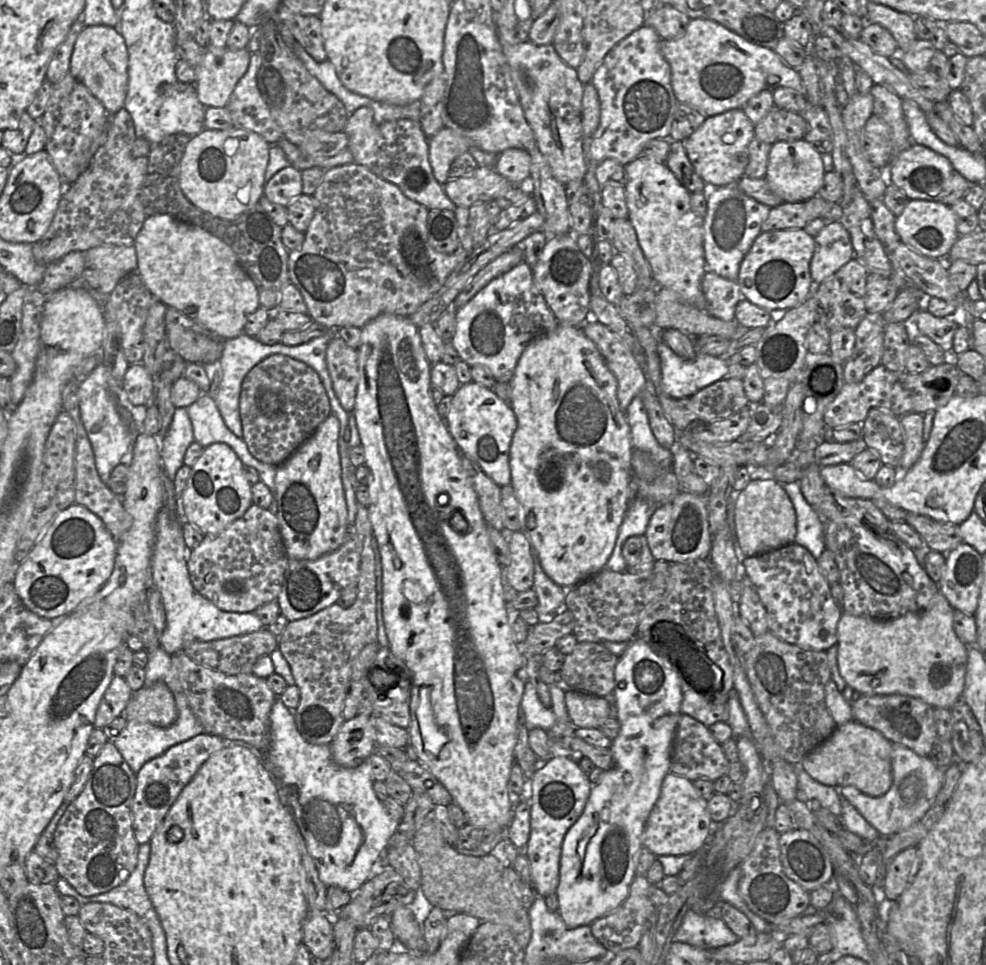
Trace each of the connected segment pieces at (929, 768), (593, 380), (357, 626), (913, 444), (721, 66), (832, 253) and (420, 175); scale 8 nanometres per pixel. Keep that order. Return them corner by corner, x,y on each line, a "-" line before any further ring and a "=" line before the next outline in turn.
893,744
891,754
893,782
890,789
882,796
871,797
854,786
843,786
839,789
842,794
872,825
881,836
888,836
907,829
919,821
934,805
940,791
948,767
936,766
929,757
917,755
911,749
=
559,324
551,334
535,338
528,343
519,358
509,384
511,387
510,406
517,417
517,428
512,437
509,453
511,486
523,511
525,530
531,537
546,575
561,587
575,587
606,567
628,507
633,446
626,414
620,408
617,397
617,380
608,368
603,356
594,343
586,337
581,327
=
359,503
353,527
361,554
354,604
344,608
334,603
311,616
289,621
278,637
278,648
288,662
300,691
300,702
295,711
298,731
307,742
315,745
331,746
346,721
343,710
353,662
367,644
377,642
378,638
373,529
367,507
=
906,414
900,418
900,422
904,433
904,450
897,471
905,473
918,461
925,447
923,415
=
690,19
682,37
674,40
660,40
660,51
670,66
671,86
677,102
697,110
705,117
721,114
730,109
743,109
750,98
765,89
786,87
804,96
806,94
797,70
788,66
774,50
751,43
709,19
=
840,221
826,222
814,241
810,275
814,284
820,284
850,261
854,250
850,235
=
363,106
349,115
343,131
348,137
348,150
356,164
396,185
407,198
428,210
455,210
456,205
448,198
444,186
433,175
429,162
428,138
420,122
399,119
376,124
373,110

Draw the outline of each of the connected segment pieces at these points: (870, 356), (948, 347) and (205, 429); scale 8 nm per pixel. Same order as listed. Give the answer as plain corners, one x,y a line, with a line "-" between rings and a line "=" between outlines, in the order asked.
867,313
855,328
855,346
850,358
843,364
845,383
858,383
875,367
882,364
884,329
887,323
882,313
=
918,309
911,315
909,326
914,332
927,336
945,353
952,353
953,337
959,327
954,314
935,317
926,309
=
208,393
201,394
198,400
186,409
192,424
194,441
203,448
213,443
226,443
235,451
244,466
251,466
258,471
260,480
273,496
268,509
277,517
275,487
277,466
263,463
251,455
245,441
234,435
225,425
214,399

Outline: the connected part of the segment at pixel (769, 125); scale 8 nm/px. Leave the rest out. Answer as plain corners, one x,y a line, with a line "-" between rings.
773,106
769,112
754,125
755,137
772,145
778,141
803,139
807,122
800,113

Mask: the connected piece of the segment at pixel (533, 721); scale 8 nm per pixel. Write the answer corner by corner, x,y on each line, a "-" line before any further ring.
529,681
525,682
521,710
522,722
528,730
542,728
548,732
557,722
553,711
542,704
534,685

